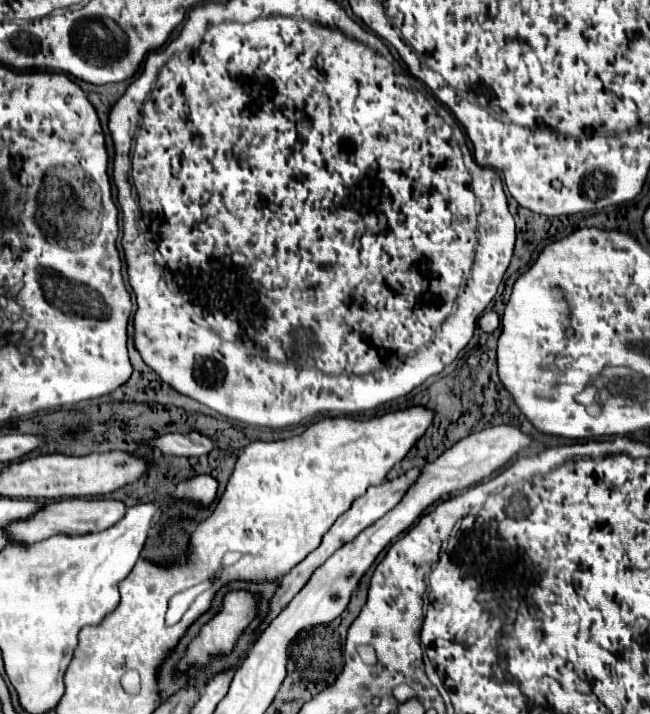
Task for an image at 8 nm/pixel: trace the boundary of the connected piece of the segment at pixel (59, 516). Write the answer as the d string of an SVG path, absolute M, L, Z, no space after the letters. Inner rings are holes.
M65 498L61 502L53 502L49 504L49 508L45 508L45 512L37 512L37 516L33 516L33 520L25 520L21 524L13 524L13 528L5 528L15 540L21 542L41 542L47 540L51 536L57 534L65 534L65 536L83 536L83 534L91 534L91 532L101 532L111 528L113 524L117 524L127 512L127 506L121 500L105 500L105 498L97 498L97 500L89 500L89 498Z

